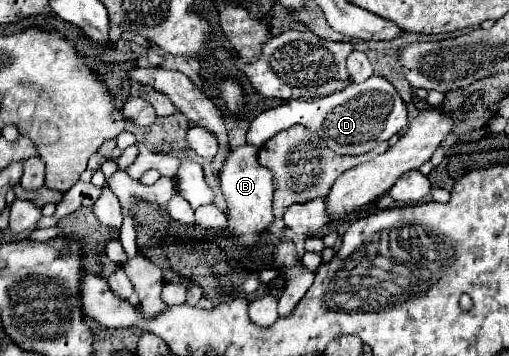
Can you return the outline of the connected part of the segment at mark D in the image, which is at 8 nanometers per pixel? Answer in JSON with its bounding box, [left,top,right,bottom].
[247,75,407,155]

